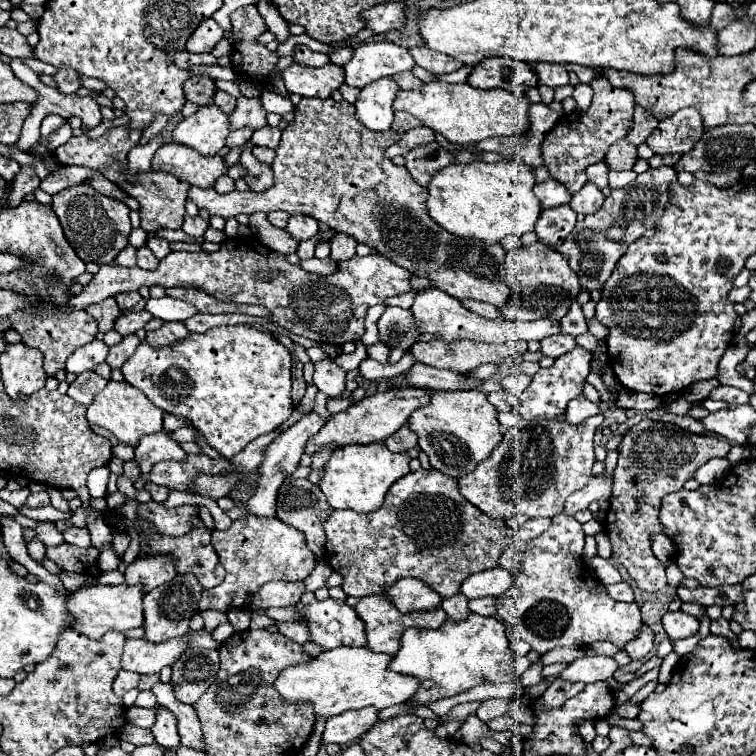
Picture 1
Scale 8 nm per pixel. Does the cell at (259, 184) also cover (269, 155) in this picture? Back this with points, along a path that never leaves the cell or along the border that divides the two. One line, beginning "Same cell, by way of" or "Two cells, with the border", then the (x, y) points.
Two cells, with the border (255, 147), (252, 150), (254, 158), (256, 158), (258, 162), (261, 162), (262, 164), (272, 167)

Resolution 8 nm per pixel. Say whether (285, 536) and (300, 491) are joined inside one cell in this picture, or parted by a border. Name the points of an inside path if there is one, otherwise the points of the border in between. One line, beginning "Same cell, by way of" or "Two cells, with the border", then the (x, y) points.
Two cells, with the border (276, 517), (284, 522), (284, 524), (288, 524), (288, 526), (304, 533), (308, 548), (319, 559)

